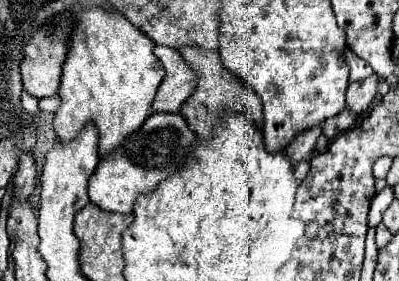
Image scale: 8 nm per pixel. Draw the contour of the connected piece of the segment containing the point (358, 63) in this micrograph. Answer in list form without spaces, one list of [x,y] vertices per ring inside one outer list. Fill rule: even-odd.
[[[349,49],[347,53],[343,55],[347,67],[349,67],[349,83],[353,81],[363,81],[365,77],[369,77],[369,73],[373,73],[373,69],[369,69],[369,65],[365,65],[365,61],[357,59]]]

